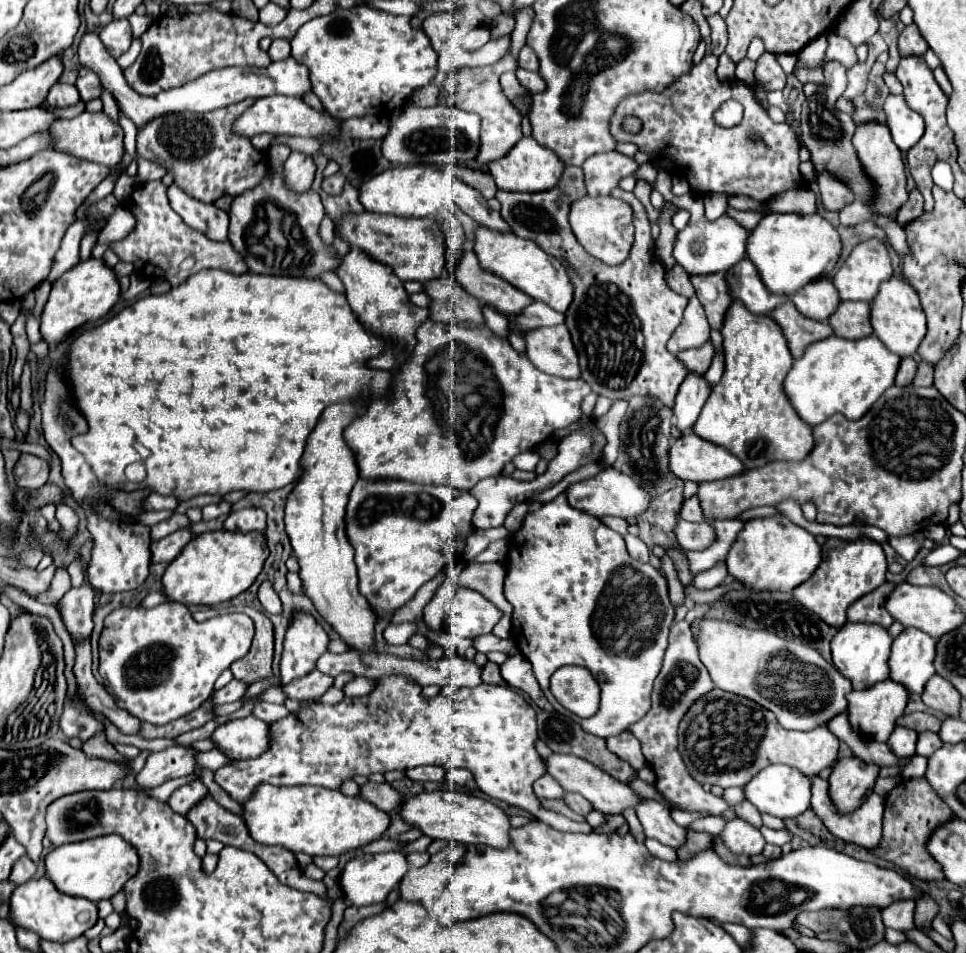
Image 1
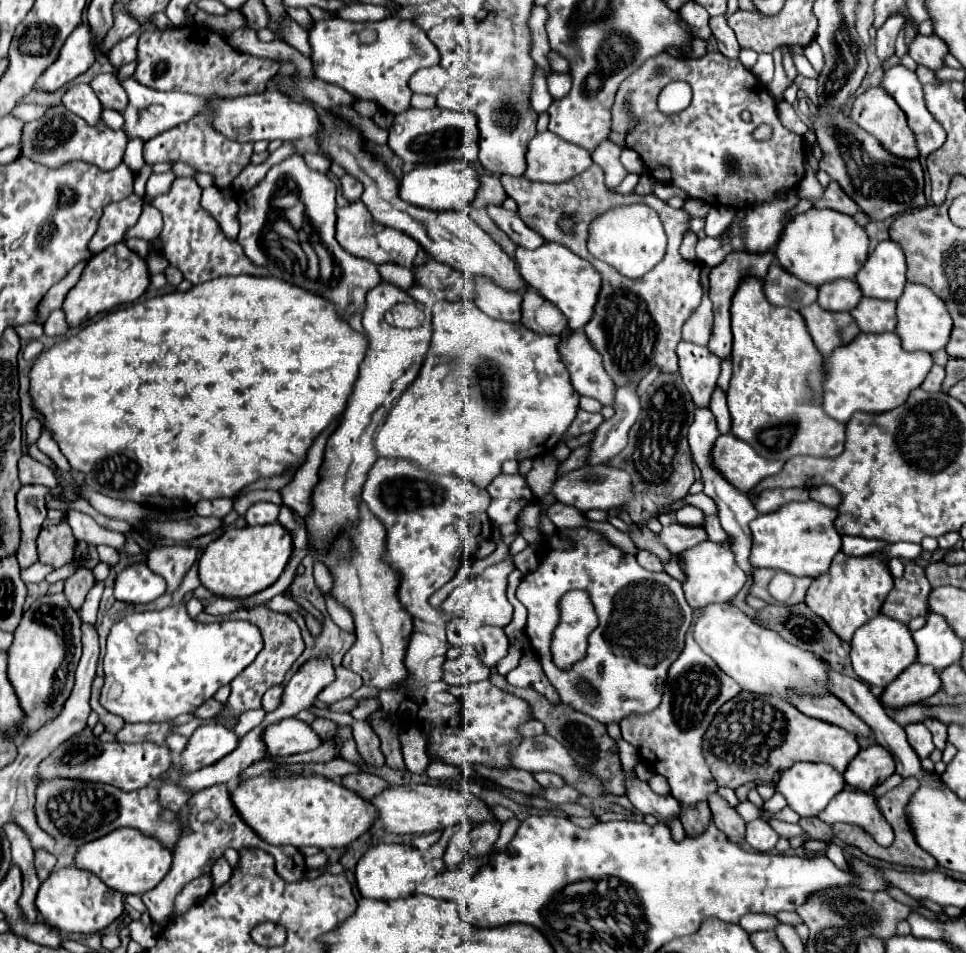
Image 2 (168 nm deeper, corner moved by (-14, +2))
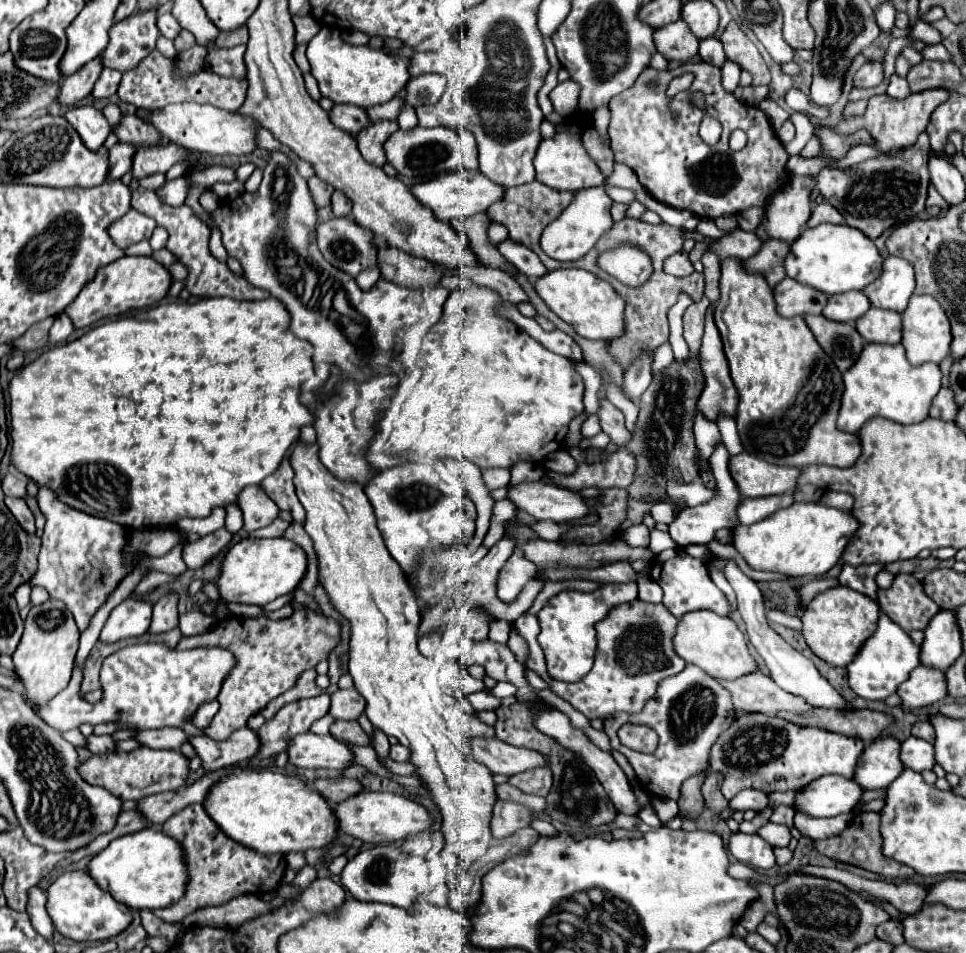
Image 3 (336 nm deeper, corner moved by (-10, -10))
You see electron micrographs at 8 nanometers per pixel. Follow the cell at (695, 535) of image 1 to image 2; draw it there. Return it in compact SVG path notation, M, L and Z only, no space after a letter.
M674 521L672 525L662 529L660 539L674 555L678 555L678 553L690 549L692 545L708 541L708 535L706 535L704 527L690 527L690 525L682 525L682 523Z

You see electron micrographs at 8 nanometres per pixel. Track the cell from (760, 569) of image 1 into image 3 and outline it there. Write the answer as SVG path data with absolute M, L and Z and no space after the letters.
M810 501L792 503L790 507L778 509L754 525L738 525L732 533L732 541L738 553L756 571L774 571L788 577L818 577L828 573L840 561L858 527L860 523L856 517L852 517L850 511Z

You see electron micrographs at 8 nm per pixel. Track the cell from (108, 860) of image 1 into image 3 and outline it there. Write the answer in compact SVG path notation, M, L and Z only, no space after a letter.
M148 827L112 841L104 851L92 857L88 865L90 877L100 889L108 891L116 901L130 909L162 909L180 901L186 893L188 865L182 845L156 827Z

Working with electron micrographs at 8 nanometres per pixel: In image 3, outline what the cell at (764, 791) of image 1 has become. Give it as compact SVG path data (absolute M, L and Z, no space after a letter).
M824 775L802 789L794 807L814 817L836 817L850 813L862 801L862 795L864 789L854 779Z

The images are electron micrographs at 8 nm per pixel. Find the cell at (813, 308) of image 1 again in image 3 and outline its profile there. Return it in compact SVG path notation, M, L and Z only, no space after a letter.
M848 291L840 295L830 295L828 305L824 307L824 317L832 321L858 321L870 309L870 299L862 291Z

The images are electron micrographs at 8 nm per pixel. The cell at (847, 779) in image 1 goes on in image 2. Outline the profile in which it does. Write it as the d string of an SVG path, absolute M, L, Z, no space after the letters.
M878 743L862 749L844 771L848 785L860 791L872 791L894 773L892 755Z

